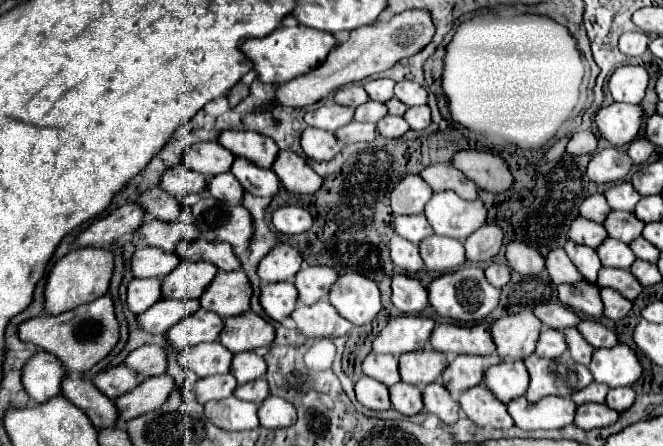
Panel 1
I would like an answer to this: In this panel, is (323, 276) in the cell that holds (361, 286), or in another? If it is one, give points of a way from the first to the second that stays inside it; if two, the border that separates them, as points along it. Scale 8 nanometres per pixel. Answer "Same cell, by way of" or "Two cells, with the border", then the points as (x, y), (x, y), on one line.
Two cells, with the border (328, 297), (332, 285), (335, 285), (336, 281), (339, 281), (339, 278), (341, 276)

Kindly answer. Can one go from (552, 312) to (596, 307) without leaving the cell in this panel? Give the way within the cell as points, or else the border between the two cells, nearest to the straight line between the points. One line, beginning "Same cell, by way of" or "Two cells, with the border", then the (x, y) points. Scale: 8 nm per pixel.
Two cells, with the border (559, 302), (561, 302), (561, 304), (564, 304), (565, 306), (568, 306), (571, 310), (577, 312), (577, 314), (582, 315), (582, 317)

